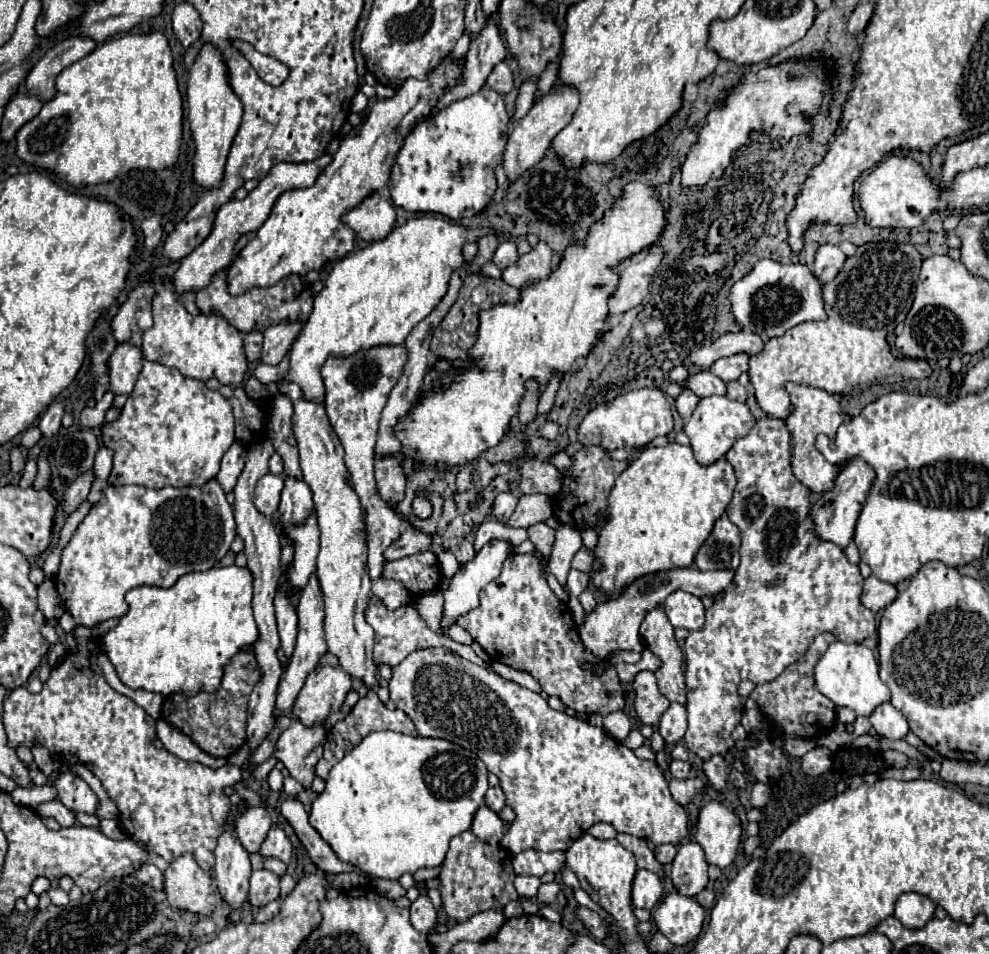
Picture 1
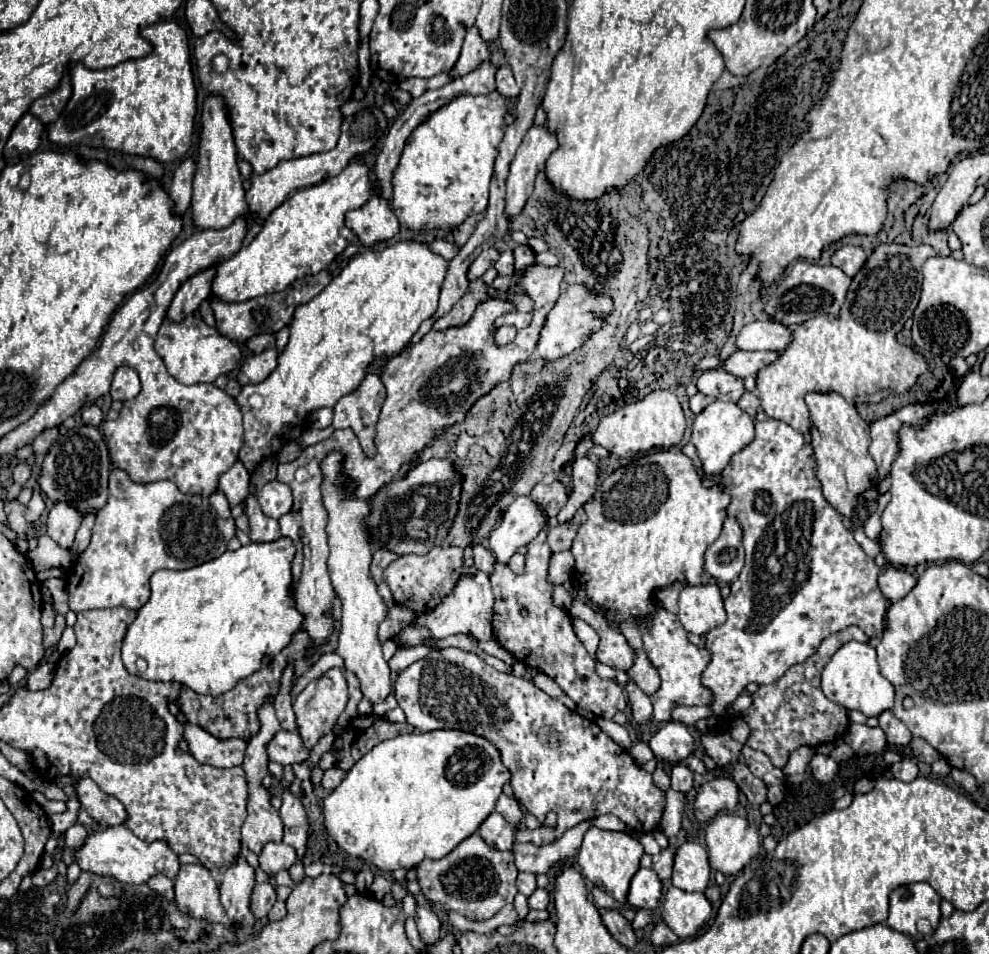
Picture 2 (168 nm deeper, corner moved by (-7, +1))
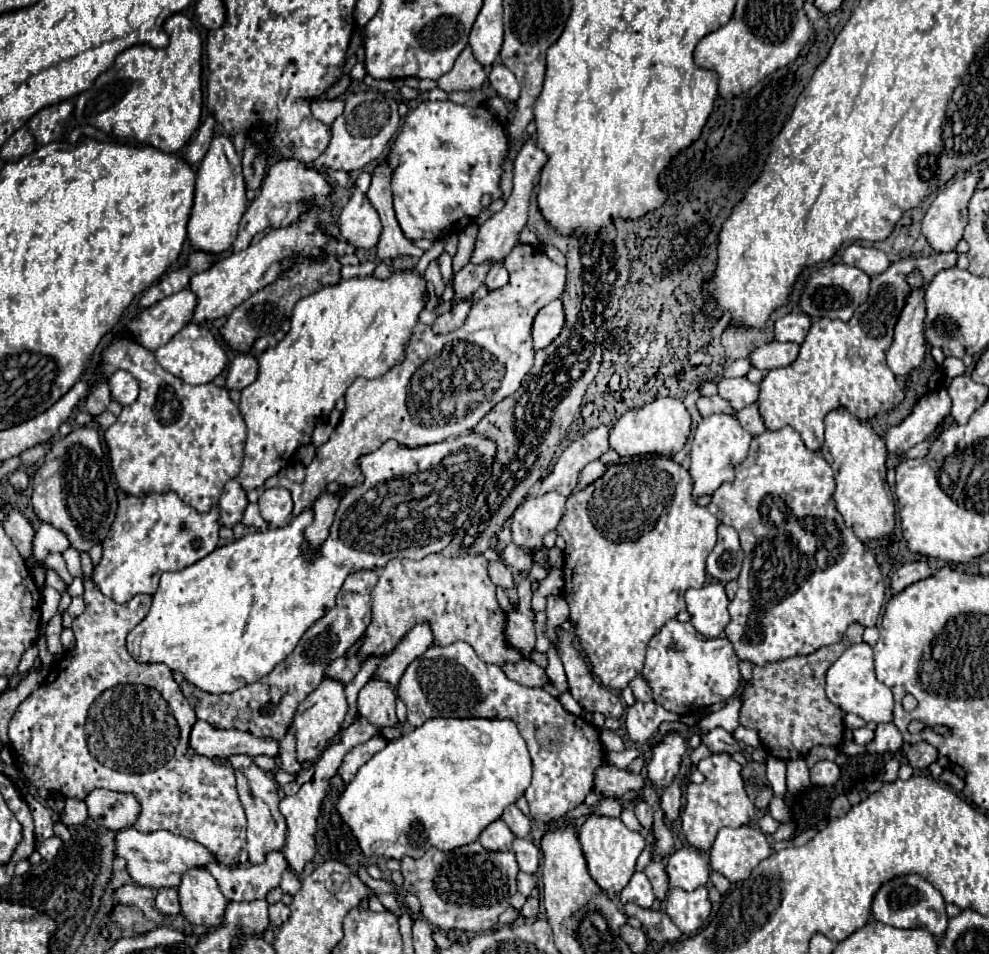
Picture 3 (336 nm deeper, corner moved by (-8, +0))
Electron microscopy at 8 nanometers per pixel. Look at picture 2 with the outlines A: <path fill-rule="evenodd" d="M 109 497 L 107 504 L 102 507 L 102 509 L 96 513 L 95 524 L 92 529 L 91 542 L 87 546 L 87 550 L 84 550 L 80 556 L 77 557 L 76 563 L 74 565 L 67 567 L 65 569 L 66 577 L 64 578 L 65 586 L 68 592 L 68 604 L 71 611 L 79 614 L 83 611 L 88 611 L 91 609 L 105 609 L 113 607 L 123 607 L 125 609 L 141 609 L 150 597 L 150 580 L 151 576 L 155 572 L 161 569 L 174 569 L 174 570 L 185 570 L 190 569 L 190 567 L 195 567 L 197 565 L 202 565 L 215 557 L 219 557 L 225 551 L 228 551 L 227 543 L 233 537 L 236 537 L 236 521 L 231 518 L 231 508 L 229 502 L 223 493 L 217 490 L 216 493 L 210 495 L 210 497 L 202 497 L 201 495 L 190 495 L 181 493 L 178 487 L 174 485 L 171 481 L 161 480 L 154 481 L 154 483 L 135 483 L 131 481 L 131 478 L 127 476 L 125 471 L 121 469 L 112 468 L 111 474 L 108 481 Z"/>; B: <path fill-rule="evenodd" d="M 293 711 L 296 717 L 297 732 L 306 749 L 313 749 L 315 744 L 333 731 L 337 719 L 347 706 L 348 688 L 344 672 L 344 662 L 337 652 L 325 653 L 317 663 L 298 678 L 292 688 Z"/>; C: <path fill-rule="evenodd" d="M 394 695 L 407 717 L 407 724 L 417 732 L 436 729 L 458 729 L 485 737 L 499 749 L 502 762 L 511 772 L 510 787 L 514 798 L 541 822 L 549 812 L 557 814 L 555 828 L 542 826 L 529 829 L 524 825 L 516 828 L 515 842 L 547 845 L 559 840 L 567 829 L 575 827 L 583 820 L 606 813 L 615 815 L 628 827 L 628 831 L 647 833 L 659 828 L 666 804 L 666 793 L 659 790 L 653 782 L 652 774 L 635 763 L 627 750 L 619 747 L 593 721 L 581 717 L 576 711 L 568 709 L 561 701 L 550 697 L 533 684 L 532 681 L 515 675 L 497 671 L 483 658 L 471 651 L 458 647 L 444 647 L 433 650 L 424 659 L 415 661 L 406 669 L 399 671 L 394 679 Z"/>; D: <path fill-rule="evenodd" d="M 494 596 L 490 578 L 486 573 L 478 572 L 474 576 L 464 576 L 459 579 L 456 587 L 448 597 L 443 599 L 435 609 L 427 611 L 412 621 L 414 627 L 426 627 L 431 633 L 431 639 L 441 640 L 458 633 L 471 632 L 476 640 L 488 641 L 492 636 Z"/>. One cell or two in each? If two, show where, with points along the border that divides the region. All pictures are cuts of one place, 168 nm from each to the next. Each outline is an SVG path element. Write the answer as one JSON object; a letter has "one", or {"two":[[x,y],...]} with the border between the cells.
{"A":"one","B":{"two":[[343,670],[336,667],[329,668],[317,678],[311,680],[294,698]]},"C":"one","D":"one"}

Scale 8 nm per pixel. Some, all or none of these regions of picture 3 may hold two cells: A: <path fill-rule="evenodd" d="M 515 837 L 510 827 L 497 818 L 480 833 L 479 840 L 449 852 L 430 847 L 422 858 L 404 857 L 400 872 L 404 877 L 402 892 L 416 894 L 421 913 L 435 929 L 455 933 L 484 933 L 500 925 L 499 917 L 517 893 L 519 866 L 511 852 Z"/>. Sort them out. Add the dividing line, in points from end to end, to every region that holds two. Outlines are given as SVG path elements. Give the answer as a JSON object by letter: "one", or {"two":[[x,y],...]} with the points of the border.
{"A":{"two":[[479,840],[484,847],[491,851],[510,851]]}}

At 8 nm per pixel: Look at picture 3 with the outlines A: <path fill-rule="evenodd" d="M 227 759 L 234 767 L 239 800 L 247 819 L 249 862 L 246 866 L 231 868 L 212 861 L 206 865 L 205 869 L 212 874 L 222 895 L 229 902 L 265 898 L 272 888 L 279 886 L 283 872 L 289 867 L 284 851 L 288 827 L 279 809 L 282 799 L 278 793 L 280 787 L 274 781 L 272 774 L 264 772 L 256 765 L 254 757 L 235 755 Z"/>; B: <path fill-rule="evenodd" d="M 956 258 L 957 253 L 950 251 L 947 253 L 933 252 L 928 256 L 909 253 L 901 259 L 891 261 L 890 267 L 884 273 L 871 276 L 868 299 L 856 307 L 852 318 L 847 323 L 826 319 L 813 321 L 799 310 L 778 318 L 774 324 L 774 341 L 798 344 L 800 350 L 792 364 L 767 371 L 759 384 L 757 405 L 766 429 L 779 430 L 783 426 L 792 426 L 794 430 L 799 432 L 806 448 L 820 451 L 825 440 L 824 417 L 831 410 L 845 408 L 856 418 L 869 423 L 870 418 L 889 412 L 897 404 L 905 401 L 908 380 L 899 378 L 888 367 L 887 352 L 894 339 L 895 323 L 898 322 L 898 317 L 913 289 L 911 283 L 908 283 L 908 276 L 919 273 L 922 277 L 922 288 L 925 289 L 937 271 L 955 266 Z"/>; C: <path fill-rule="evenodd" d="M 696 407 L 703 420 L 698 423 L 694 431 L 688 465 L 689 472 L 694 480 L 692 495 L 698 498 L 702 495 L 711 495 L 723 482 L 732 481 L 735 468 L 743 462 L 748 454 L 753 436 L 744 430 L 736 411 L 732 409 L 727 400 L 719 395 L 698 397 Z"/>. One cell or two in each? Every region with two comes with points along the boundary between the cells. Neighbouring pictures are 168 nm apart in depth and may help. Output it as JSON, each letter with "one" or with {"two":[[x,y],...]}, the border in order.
{"A":{"two":[[283,850],[271,850],[259,863],[248,864]]},"B":{"two":[[813,321],[808,327],[807,334],[801,345]]},"C":{"two":[[735,415],[725,411],[711,413],[703,417]]}}

